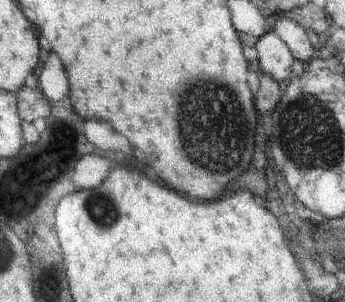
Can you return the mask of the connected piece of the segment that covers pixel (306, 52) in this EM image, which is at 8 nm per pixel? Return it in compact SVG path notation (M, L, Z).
M283 18L276 23L274 32L286 43L295 60L305 64L317 54L312 48L306 30L299 23Z

